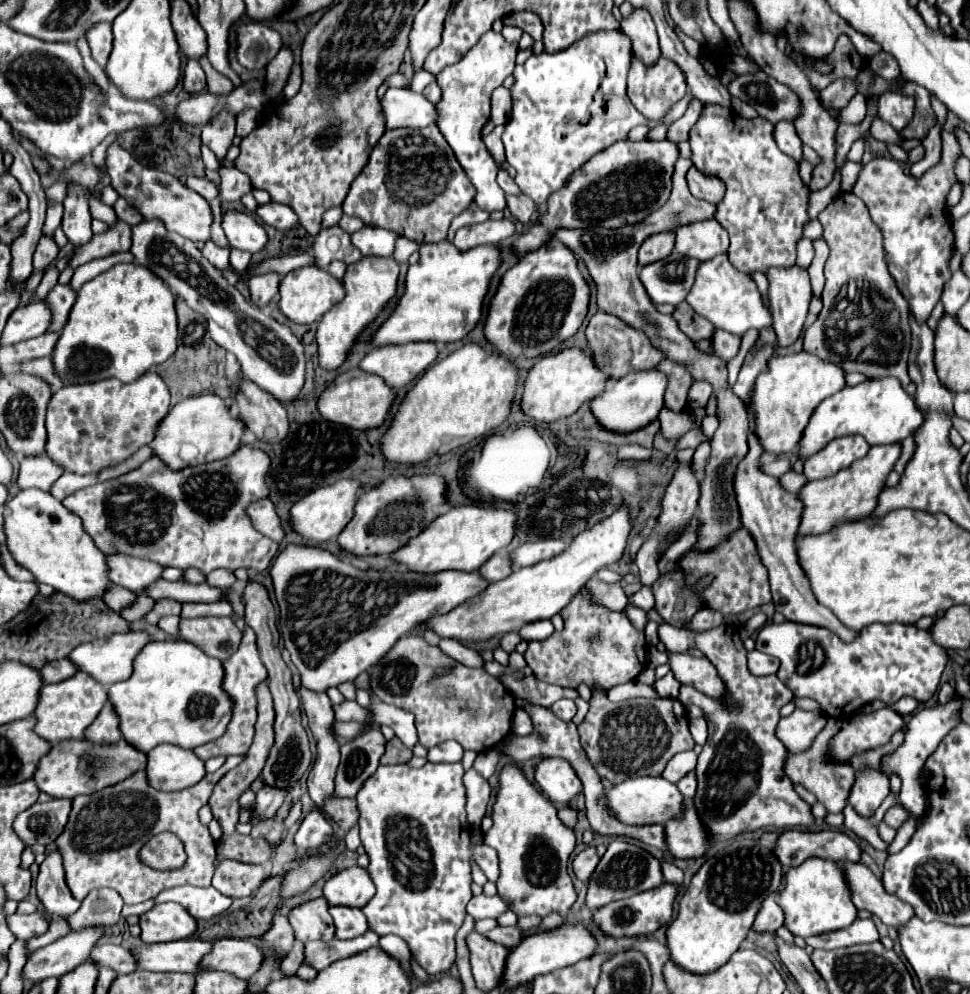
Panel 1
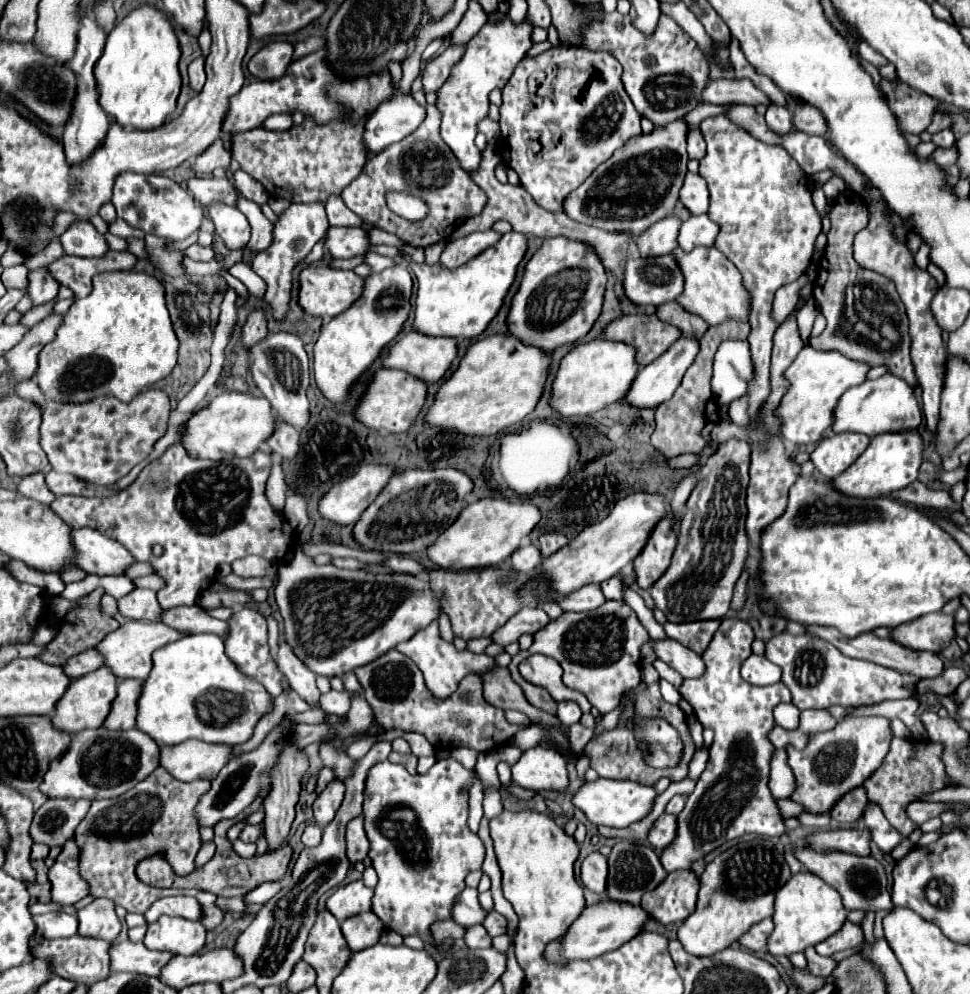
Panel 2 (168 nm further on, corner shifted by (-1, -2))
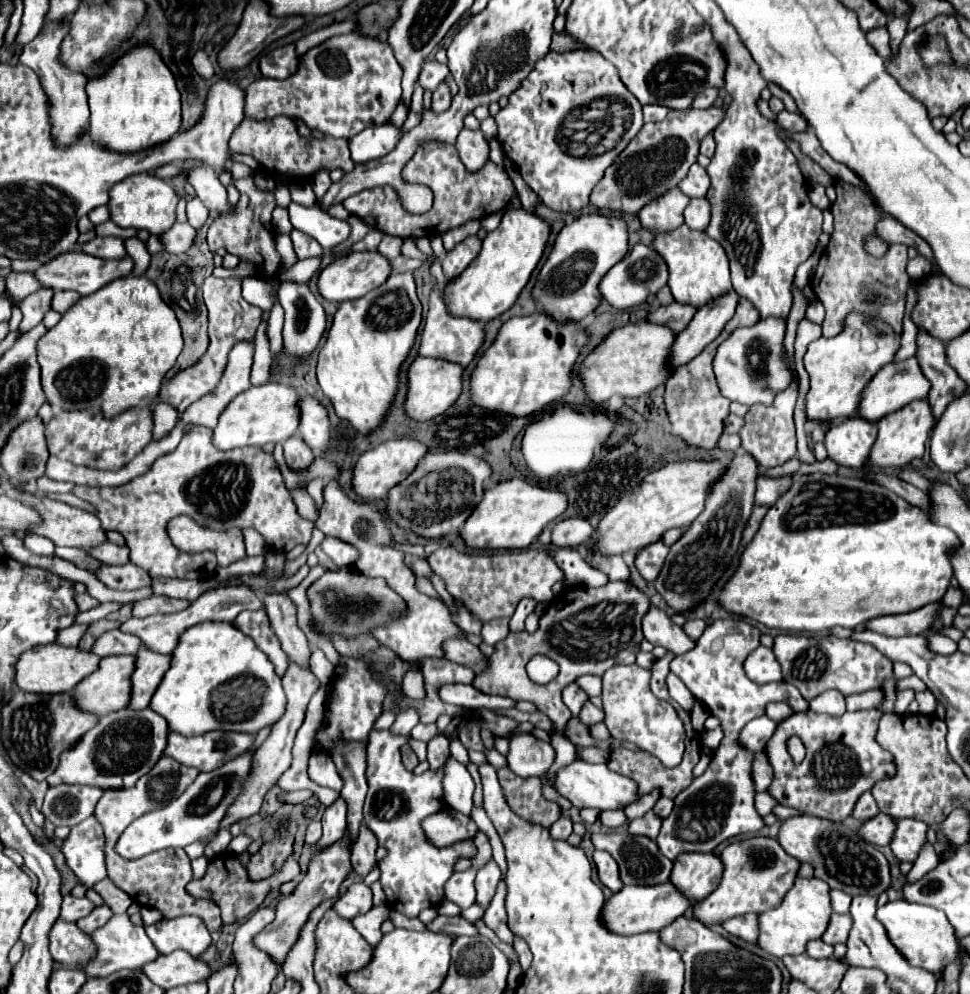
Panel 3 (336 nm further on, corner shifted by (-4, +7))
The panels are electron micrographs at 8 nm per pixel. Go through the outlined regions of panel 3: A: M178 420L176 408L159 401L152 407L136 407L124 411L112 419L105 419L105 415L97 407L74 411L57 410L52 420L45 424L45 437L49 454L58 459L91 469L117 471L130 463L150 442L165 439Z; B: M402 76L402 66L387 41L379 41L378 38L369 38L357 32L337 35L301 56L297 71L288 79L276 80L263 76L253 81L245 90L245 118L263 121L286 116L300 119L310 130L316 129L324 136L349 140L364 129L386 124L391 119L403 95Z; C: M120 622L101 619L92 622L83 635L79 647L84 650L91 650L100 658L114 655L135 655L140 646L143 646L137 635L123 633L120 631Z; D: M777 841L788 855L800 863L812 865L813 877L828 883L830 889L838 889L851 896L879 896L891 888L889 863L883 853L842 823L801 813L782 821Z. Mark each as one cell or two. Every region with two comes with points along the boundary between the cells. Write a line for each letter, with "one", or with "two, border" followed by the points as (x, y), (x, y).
A: two, border (152, 407), (152, 424), (152, 440)
B: one
C: two, border (118, 628), (106, 630), (91, 646), (91, 650)
D: one

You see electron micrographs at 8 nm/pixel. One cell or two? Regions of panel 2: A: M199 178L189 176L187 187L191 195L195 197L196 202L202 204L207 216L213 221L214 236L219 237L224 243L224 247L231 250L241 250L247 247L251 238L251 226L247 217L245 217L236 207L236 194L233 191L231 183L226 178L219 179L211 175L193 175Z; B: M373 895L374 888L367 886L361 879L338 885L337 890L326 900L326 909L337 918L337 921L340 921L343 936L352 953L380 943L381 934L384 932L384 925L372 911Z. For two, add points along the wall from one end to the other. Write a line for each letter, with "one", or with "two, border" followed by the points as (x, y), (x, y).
A: two, border (235, 206), (216, 201), (211, 203), (206, 209)
B: two, border (371, 911), (360, 911), (340, 921)

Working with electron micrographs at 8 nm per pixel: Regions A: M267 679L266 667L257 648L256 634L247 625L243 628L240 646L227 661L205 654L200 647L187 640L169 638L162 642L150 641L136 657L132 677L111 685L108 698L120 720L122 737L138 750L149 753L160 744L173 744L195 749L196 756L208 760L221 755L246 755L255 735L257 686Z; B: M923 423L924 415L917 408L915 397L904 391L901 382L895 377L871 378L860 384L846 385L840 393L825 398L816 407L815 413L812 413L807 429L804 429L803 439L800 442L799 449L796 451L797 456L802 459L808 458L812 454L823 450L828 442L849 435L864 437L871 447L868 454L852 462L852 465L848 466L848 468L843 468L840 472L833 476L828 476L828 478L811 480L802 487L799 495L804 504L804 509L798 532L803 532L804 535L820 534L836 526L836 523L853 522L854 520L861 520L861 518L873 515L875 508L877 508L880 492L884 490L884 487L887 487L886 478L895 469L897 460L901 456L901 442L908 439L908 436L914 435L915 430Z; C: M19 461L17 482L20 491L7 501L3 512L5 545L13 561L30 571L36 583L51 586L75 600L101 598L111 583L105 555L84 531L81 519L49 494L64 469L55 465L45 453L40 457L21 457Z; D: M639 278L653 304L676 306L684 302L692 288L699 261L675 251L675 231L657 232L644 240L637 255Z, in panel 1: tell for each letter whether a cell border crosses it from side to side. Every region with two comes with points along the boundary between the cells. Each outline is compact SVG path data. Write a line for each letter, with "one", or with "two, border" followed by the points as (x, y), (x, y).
A: two, border (223, 661), (222, 687), (233, 703), (231, 717), (222, 734), (195, 749)
B: two, border (900, 443), (876, 443), (871, 447)
C: two, border (20, 489), (35, 487), (48, 493)
D: two, border (674, 251), (656, 259), (639, 267)

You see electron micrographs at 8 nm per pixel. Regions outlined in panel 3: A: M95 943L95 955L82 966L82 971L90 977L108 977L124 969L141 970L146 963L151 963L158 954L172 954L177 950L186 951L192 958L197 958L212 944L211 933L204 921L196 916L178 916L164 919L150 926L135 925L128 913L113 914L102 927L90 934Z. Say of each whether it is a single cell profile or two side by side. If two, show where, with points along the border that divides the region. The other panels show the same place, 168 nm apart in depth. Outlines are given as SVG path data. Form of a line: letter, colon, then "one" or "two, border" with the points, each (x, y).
A: two, border (145, 926), (144, 929), (147, 937), (159, 953)

